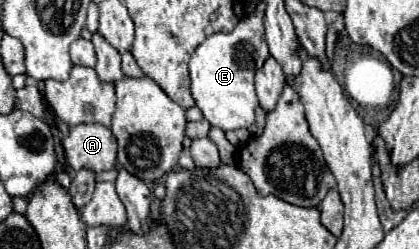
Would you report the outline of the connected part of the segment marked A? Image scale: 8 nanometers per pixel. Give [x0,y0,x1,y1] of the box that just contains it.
[63,123,117,173]

